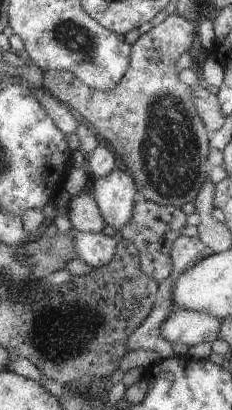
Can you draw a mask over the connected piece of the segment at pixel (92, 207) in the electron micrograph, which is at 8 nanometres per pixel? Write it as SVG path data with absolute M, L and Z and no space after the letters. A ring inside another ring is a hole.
M89 189L85 193L70 199L69 219L72 228L84 233L101 233L107 226L106 218L99 208L98 199L94 197Z

